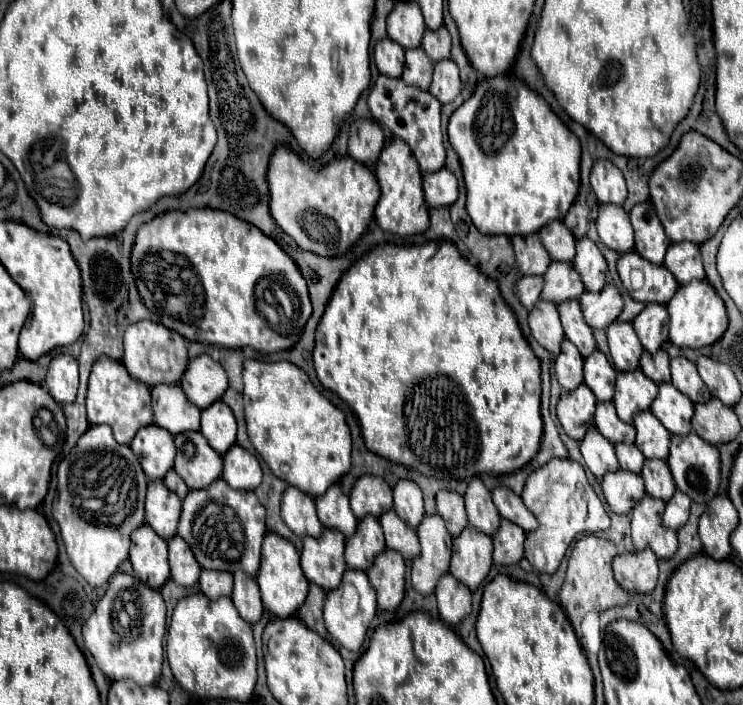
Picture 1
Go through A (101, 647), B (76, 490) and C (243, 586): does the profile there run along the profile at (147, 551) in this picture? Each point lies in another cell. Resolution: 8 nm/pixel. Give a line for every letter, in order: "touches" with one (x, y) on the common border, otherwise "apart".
A: touches (145, 584)
B: touches (130, 539)
C: apart

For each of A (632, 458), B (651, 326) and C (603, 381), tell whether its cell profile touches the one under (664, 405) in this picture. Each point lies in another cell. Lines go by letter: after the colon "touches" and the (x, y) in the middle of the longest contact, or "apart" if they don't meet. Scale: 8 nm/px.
A: apart
B: apart
C: apart

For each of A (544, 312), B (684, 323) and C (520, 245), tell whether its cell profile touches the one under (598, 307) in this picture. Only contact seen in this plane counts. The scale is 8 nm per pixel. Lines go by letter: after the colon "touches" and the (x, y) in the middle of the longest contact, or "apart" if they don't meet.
A: apart
B: apart
C: apart

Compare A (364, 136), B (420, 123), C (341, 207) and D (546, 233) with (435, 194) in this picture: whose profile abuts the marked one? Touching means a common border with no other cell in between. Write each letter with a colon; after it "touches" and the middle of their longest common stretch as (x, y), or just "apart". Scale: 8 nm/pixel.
A: apart
B: touches (434, 171)
C: apart
D: apart

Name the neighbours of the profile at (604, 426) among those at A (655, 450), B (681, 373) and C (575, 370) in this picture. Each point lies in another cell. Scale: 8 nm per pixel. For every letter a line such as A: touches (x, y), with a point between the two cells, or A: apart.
A: touches (635, 432)
B: apart
C: apart

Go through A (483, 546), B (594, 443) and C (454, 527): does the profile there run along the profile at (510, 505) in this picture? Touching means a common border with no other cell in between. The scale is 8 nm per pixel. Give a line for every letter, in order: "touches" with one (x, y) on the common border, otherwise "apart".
A: apart
B: apart
C: apart

